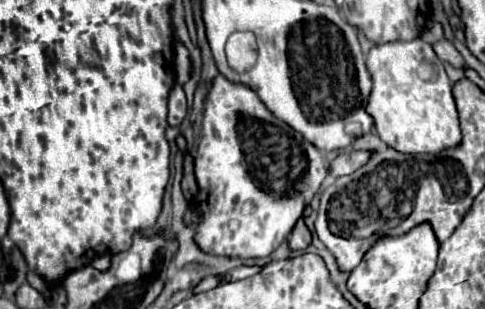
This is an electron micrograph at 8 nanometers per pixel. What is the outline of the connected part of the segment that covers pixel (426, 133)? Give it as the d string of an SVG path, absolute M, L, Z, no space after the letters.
M422 39L374 45L368 51L366 67L372 77L366 113L374 119L378 137L388 147L400 153L440 153L460 143L452 83L432 45Z

